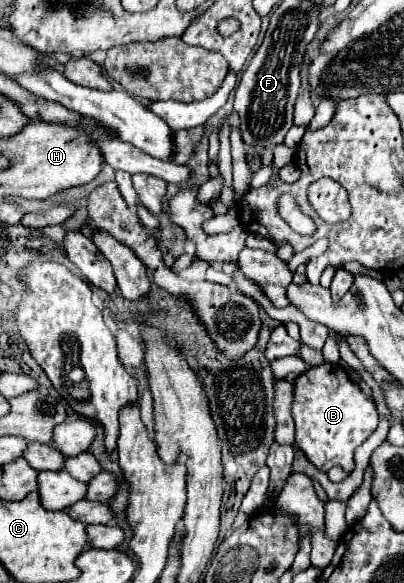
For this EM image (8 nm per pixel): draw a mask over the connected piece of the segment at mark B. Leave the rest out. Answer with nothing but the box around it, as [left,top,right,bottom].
[292,362,378,472]

